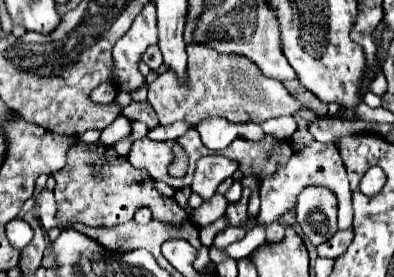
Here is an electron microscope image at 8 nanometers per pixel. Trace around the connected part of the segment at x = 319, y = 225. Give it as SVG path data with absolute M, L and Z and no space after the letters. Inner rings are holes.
M304 188L296 202L296 220L308 240L318 246L336 234L336 196L328 188Z

